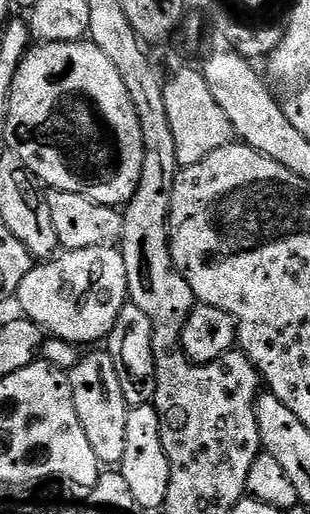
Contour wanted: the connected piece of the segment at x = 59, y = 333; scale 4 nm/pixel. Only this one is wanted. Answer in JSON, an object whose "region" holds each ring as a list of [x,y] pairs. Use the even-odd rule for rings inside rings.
{"region":[[[104,246],[102,248],[90,248],[89,250],[73,250],[72,252],[63,252],[56,255],[54,258],[46,261],[36,263],[29,270],[29,274],[25,274],[25,278],[21,278],[21,286],[17,293],[17,301],[19,300],[19,308],[26,319],[33,321],[43,329],[44,333],[50,334],[56,340],[64,340],[76,346],[84,346],[83,344],[91,344],[87,346],[95,346],[98,342],[106,341],[107,337],[111,335],[113,330],[113,322],[117,322],[117,314],[121,314],[121,310],[129,302],[127,294],[127,275],[125,274],[125,258],[122,251],[115,246]]]}

